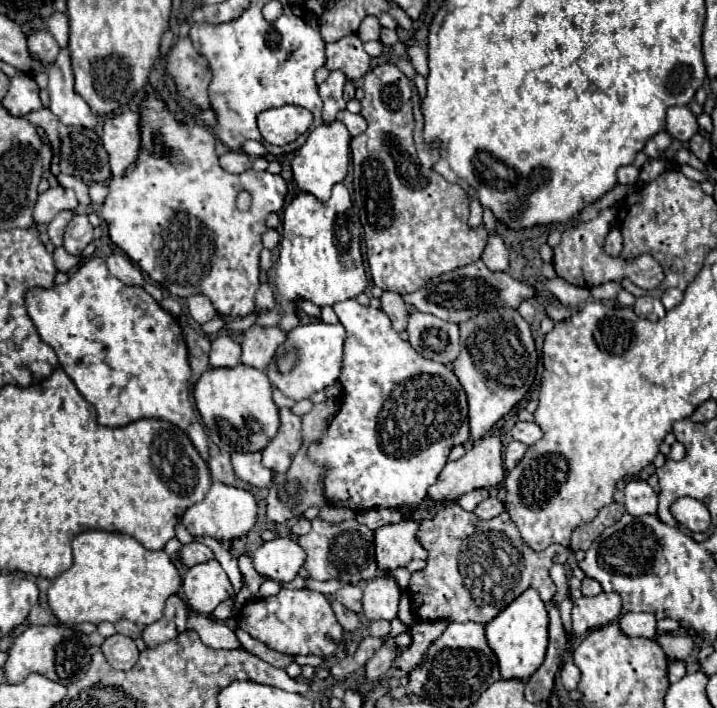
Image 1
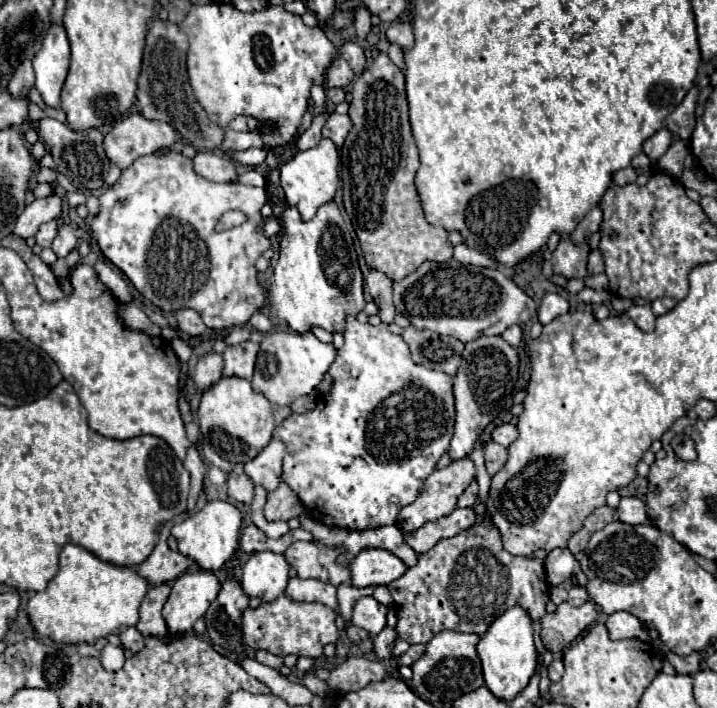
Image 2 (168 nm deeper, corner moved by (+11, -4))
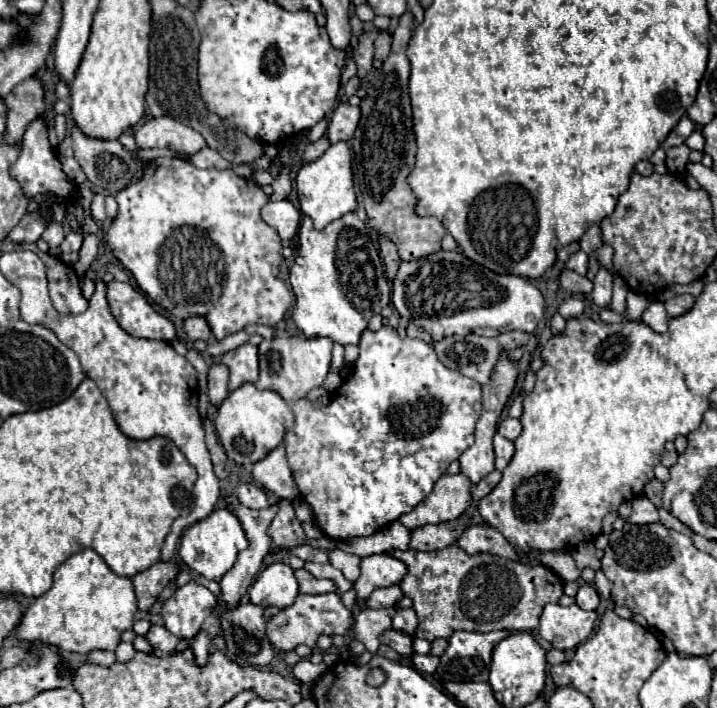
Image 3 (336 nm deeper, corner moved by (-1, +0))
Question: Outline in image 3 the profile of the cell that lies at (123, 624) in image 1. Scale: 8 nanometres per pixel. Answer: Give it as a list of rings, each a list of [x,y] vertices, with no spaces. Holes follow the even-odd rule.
[[[156,624],[150,626],[150,630],[148,630],[148,634],[144,638],[148,640],[150,646],[154,646],[154,648],[158,648],[162,652],[172,652],[176,648],[176,644],[178,644],[176,636],[172,636],[164,626],[156,626]]]

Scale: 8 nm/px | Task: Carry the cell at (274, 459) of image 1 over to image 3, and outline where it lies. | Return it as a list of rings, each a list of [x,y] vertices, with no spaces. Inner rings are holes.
[[[282,446],[274,448],[264,460],[256,462],[252,476],[254,476],[254,482],[272,490],[278,498],[294,500],[300,496],[296,482],[292,478],[288,460],[286,460],[286,452]]]

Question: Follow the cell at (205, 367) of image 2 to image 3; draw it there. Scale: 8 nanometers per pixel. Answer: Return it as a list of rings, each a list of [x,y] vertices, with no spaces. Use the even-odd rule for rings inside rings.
[[[222,362],[212,364],[208,370],[208,396],[210,402],[216,406],[228,396],[228,376],[230,370]]]

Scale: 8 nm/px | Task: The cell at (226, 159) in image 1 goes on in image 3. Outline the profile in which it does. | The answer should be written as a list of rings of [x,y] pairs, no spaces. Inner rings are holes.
[[[204,146],[200,152],[196,152],[190,162],[196,166],[196,168],[204,168],[204,170],[226,170],[226,168],[232,168],[232,164],[228,160],[224,160],[216,150]]]

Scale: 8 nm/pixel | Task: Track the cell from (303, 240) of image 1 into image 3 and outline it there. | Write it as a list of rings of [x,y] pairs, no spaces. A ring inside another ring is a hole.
[[[348,212],[342,218],[330,222],[324,230],[316,230],[308,216],[302,218],[302,226],[298,230],[298,256],[290,266],[290,284],[296,296],[292,318],[304,336],[326,336],[342,346],[358,344],[360,332],[368,326],[370,316],[380,314],[380,310],[390,302],[392,290],[388,278],[384,276],[378,250],[368,236],[366,224],[354,212]]]

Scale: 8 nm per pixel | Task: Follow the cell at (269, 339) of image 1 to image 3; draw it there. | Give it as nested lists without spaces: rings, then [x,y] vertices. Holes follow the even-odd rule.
[[[250,342],[242,344],[236,350],[230,350],[222,356],[222,364],[230,368],[230,390],[238,388],[244,382],[258,380],[258,348]]]

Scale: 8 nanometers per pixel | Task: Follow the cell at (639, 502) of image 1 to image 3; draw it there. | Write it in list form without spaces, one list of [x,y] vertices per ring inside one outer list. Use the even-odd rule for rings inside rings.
[[[638,496],[638,498],[632,500],[632,514],[628,516],[628,522],[630,524],[658,522],[658,510],[646,496]]]

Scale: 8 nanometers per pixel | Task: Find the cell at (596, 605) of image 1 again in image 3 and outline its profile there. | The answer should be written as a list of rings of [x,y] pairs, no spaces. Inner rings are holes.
[[[546,604],[538,634],[550,644],[558,644],[554,646],[558,650],[572,650],[594,632],[596,618],[598,614],[594,610],[582,610],[578,604]]]

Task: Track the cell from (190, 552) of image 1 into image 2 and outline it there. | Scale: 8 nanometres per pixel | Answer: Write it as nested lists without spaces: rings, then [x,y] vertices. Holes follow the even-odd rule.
[[[166,532],[160,534],[160,540],[152,554],[136,568],[138,576],[148,580],[152,586],[160,586],[164,582],[176,580],[190,568],[192,560],[180,552],[172,552],[166,544]]]

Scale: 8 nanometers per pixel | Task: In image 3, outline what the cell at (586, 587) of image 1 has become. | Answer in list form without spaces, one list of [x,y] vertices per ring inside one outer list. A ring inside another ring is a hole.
[[[584,584],[576,594],[576,604],[584,610],[596,610],[598,602],[600,602],[600,598],[598,598],[598,592],[592,584]]]

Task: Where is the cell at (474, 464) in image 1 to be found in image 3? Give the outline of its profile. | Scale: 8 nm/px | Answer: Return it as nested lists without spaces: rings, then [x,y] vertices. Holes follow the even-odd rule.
[[[444,474],[434,484],[432,494],[422,500],[410,514],[400,516],[400,522],[414,530],[424,524],[440,524],[458,518],[472,504],[472,482],[466,474]]]

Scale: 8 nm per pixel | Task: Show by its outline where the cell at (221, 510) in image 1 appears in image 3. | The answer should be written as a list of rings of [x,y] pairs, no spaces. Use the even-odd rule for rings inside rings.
[[[218,508],[204,520],[198,520],[196,524],[184,530],[180,540],[180,558],[188,568],[206,576],[208,580],[220,580],[228,572],[228,568],[232,568],[238,552],[244,548],[248,548],[248,540],[240,520],[232,510]]]

